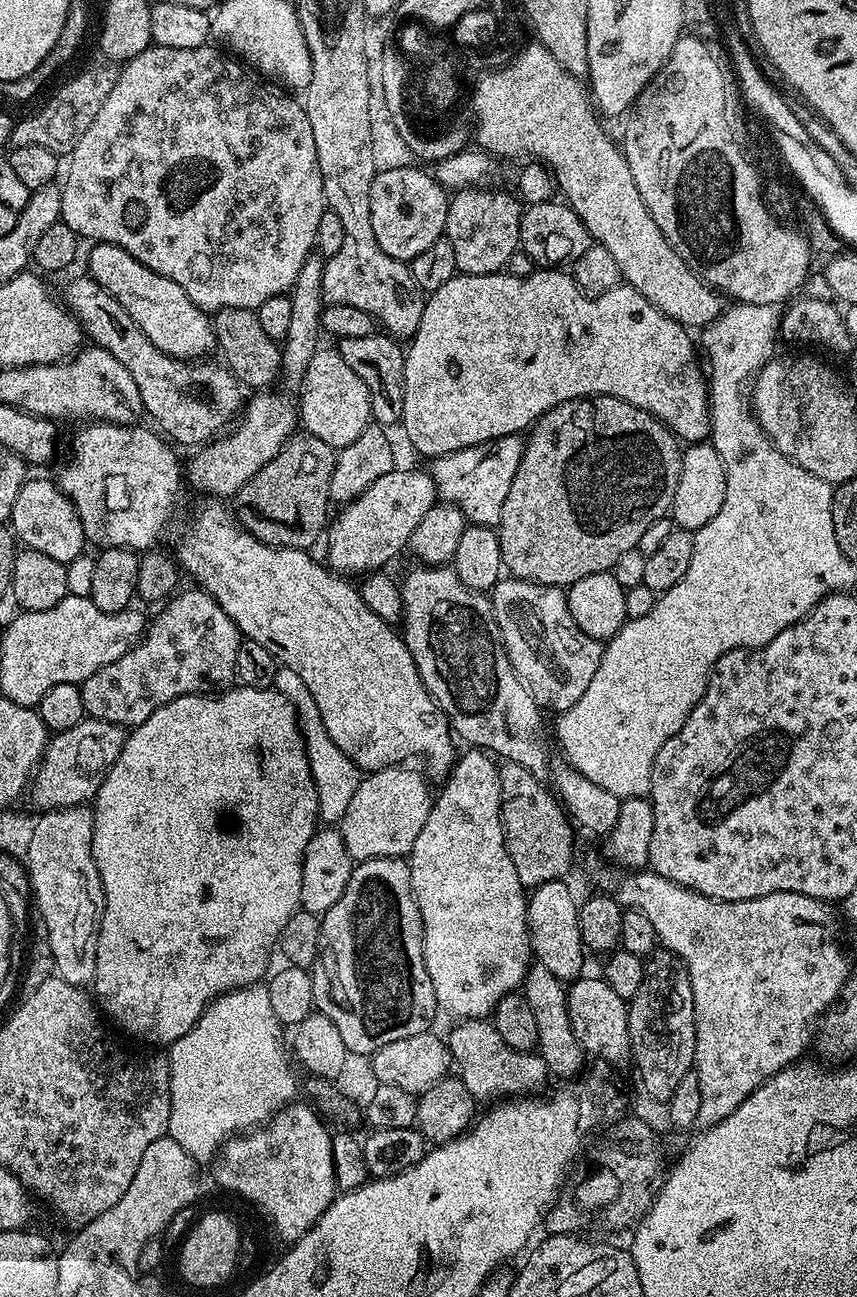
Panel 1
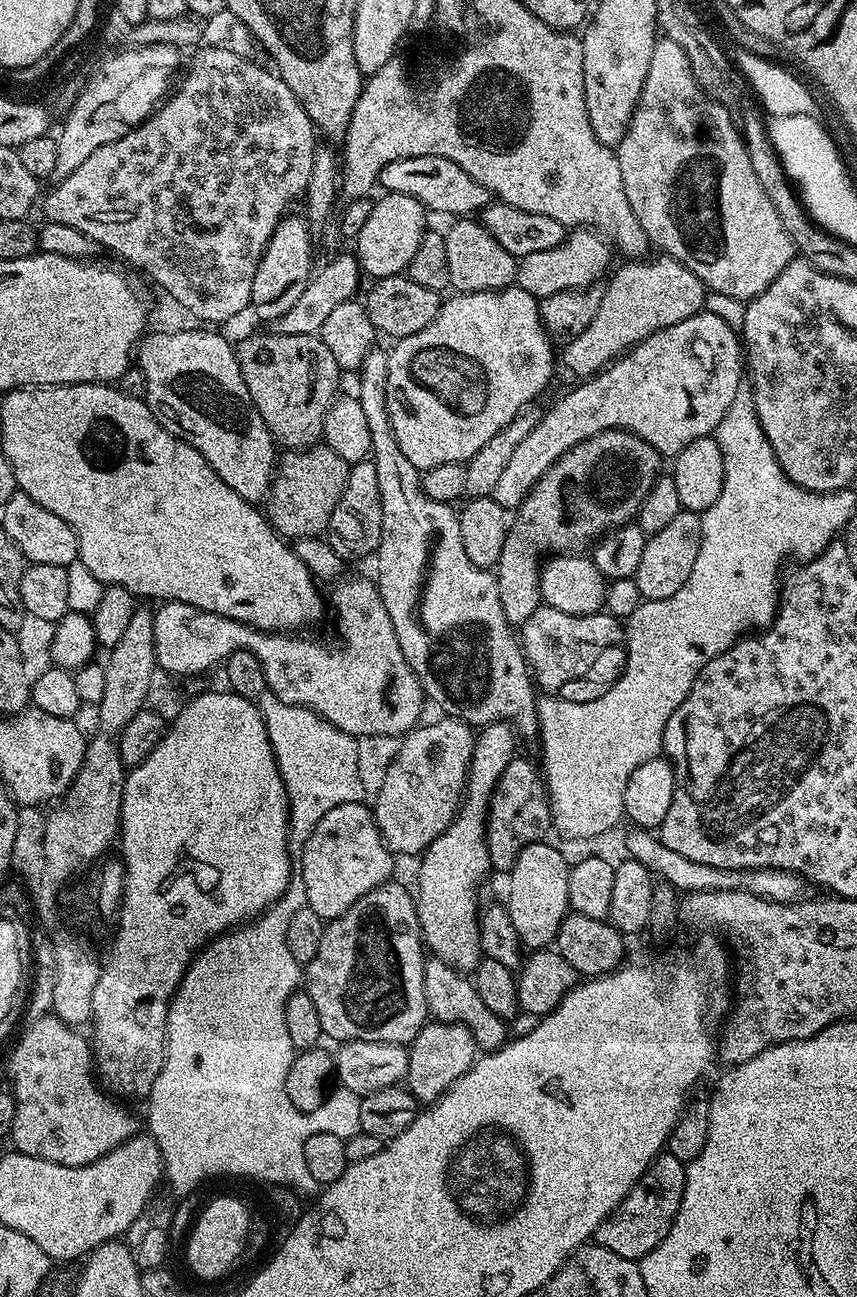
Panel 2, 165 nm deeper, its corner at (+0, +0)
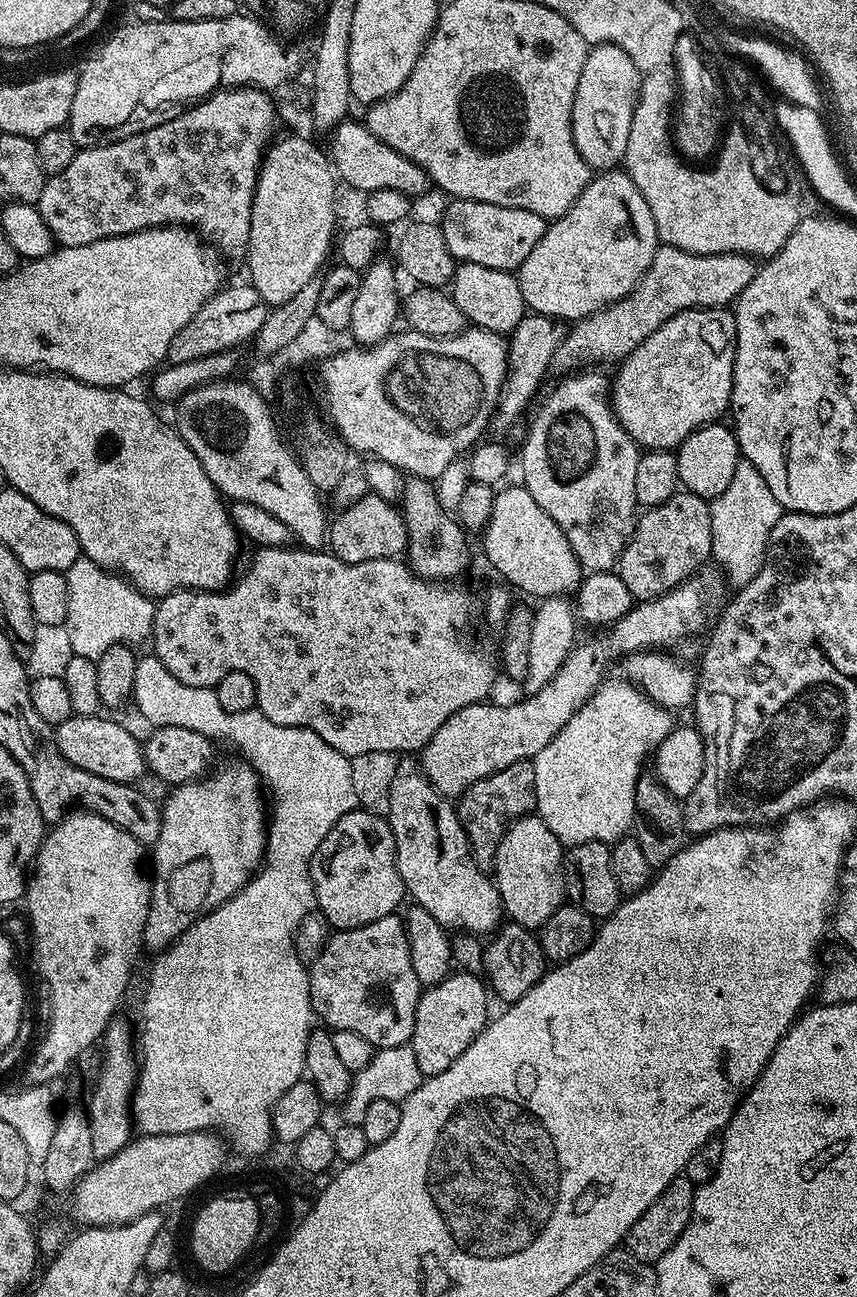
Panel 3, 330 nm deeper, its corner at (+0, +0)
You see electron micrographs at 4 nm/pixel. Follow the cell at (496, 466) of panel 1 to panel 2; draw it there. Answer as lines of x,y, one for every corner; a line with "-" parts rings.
708,311
686,318
686,322
674,322
645,340
633,344
627,352
612,361
607,368
594,376
589,376
577,388
572,388
552,409
541,415
538,426
514,446
510,462
502,469
498,477
494,499
506,510
519,508
520,503
528,497
528,491
542,478
545,469
562,454
566,454
576,444
594,434
620,428
623,432
632,432
638,438
650,442
654,450
664,458
675,458
690,442
715,433
722,414
730,410
734,394
742,387
742,340
737,329
732,328
718,314

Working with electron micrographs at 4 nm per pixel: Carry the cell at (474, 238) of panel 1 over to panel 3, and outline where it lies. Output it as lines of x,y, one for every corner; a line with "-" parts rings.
478,262
457,263
450,285
450,295
469,325
485,328
503,337
511,334
526,315
519,279
506,270
478,266

